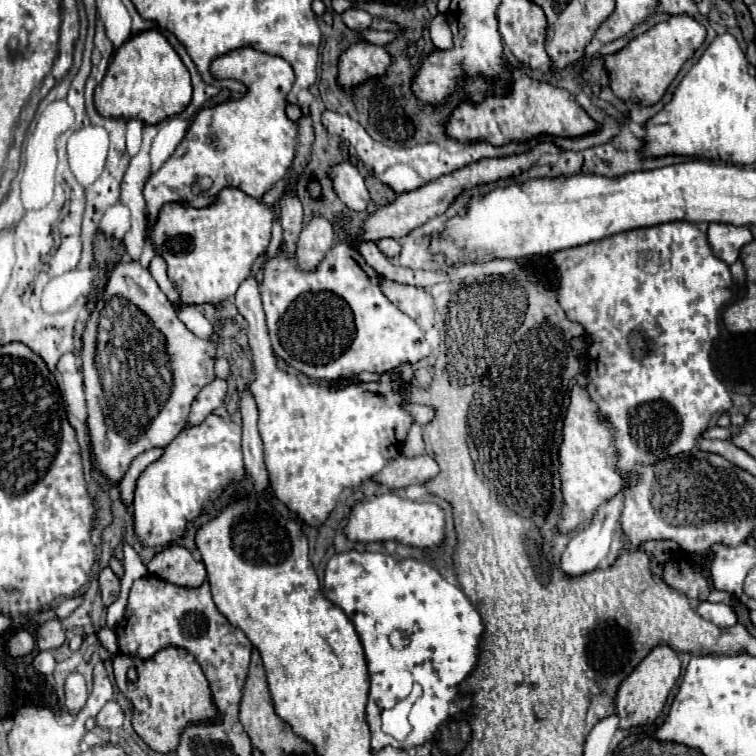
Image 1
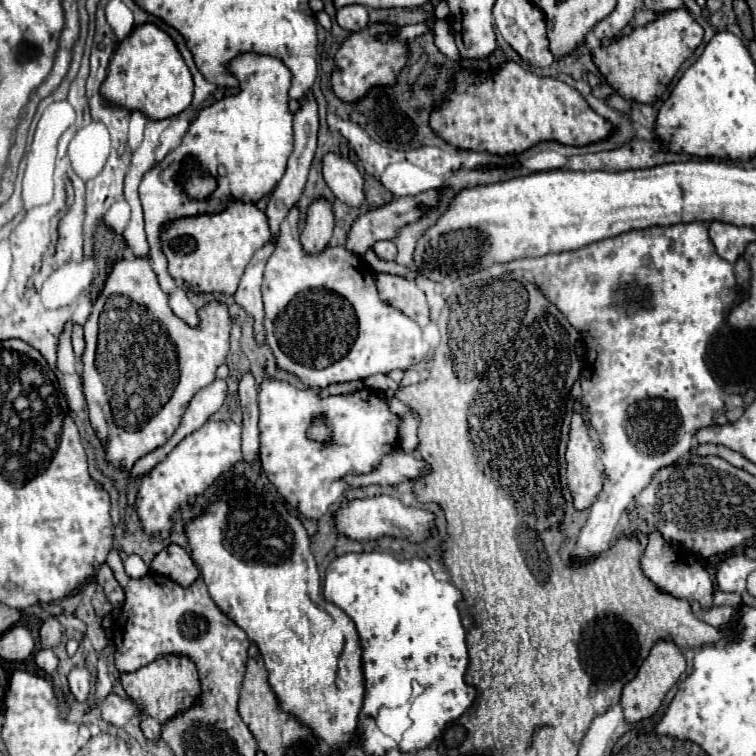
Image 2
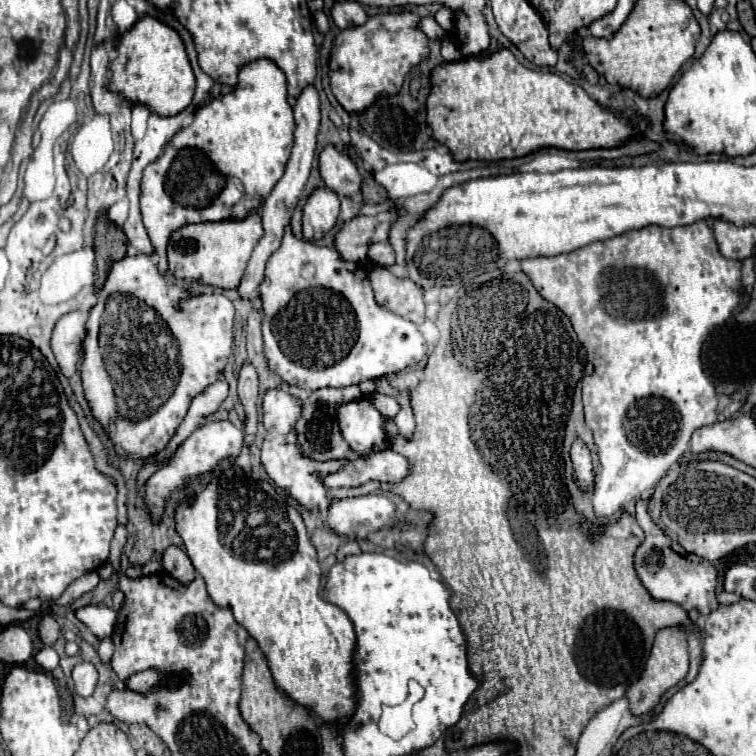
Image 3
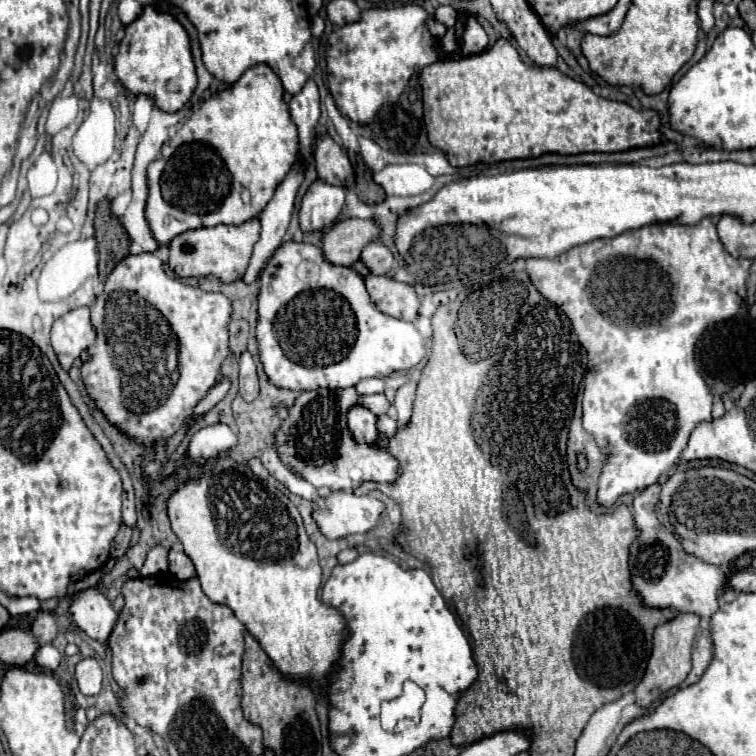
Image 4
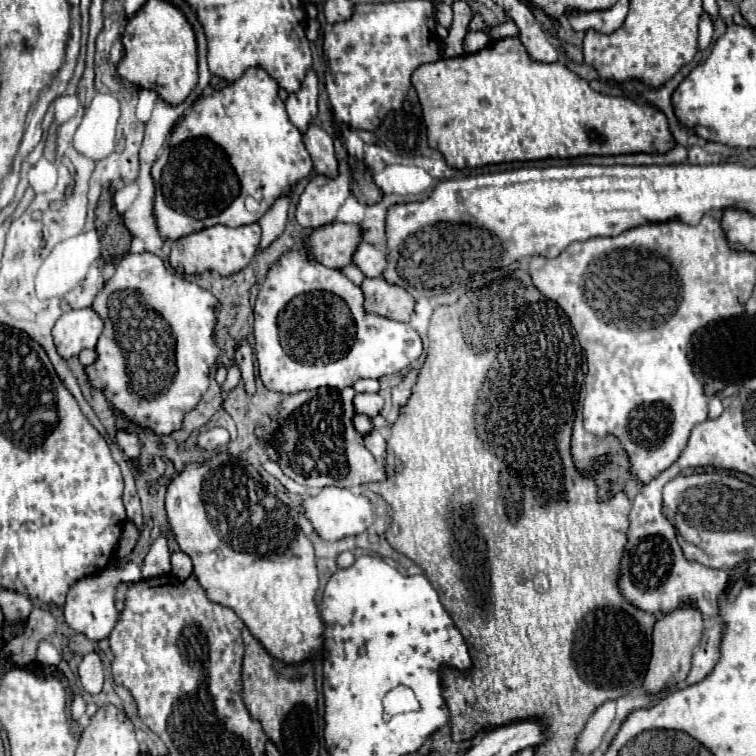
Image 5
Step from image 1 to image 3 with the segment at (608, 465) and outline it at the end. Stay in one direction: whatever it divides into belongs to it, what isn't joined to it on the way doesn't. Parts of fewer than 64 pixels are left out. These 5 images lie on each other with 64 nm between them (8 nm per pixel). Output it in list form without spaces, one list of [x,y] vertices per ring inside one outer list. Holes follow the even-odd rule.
[[[576,440],[570,450],[572,462],[574,462],[574,476],[578,486],[584,490],[594,484],[594,472],[592,472],[592,460],[590,460],[590,450],[586,448],[584,442]]]

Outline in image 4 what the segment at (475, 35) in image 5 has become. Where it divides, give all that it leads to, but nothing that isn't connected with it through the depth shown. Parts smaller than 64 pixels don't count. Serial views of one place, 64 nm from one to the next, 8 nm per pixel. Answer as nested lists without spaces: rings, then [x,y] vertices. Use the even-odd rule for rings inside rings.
[[[466,18],[466,28],[464,28],[464,36],[460,42],[460,52],[464,56],[470,54],[478,54],[488,46],[488,36],[484,32],[484,28],[476,22],[476,18]]]

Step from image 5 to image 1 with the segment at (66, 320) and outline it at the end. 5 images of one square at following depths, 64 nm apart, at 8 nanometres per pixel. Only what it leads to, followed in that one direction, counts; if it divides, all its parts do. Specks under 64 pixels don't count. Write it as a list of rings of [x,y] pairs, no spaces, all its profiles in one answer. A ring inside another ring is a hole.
[[[72,352],[64,354],[60,360],[58,360],[58,370],[60,372],[76,372],[76,356]]]

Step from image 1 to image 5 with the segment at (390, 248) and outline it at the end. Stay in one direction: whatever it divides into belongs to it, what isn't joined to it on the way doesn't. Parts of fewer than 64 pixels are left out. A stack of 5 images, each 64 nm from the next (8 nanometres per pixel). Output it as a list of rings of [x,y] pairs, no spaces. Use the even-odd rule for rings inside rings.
[[[360,242],[356,252],[352,254],[352,264],[358,266],[366,278],[378,278],[384,270],[386,256],[384,256],[384,250],[378,250],[372,244]]]

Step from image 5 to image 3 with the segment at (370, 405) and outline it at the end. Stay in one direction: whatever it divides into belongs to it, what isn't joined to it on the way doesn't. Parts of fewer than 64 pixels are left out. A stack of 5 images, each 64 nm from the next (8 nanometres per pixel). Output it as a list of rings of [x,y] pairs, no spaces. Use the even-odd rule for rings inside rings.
[[[374,392],[374,394],[370,396],[370,402],[372,402],[374,408],[376,408],[382,416],[386,416],[386,418],[394,418],[394,416],[398,414],[398,410],[400,410],[394,396],[386,396],[386,394],[380,394],[380,392]]]

